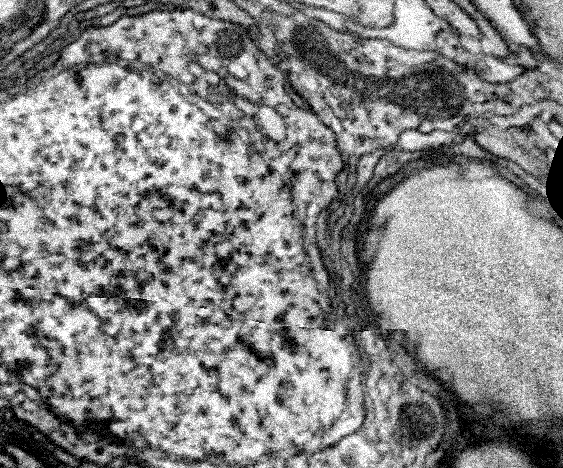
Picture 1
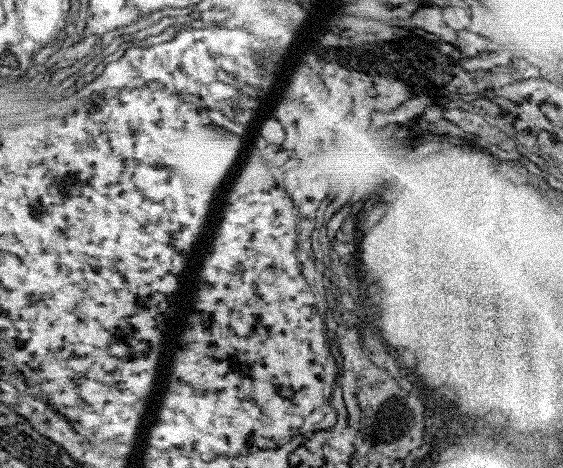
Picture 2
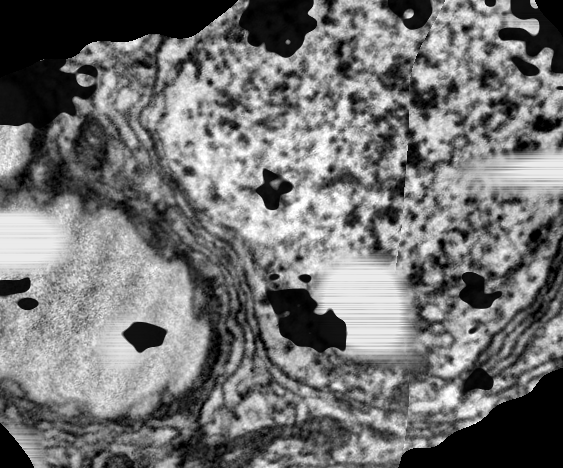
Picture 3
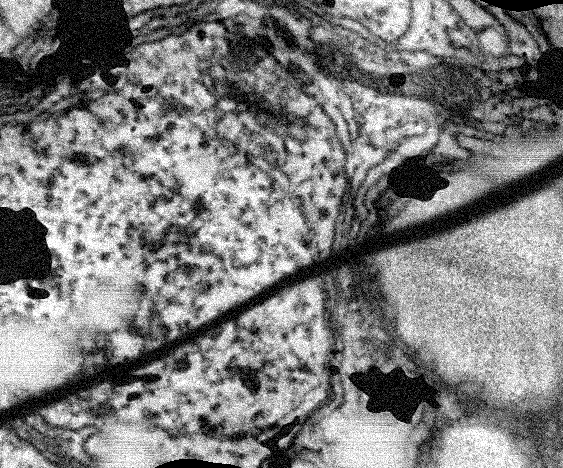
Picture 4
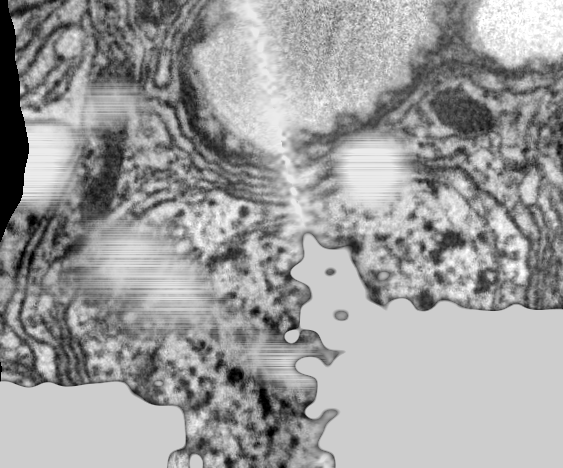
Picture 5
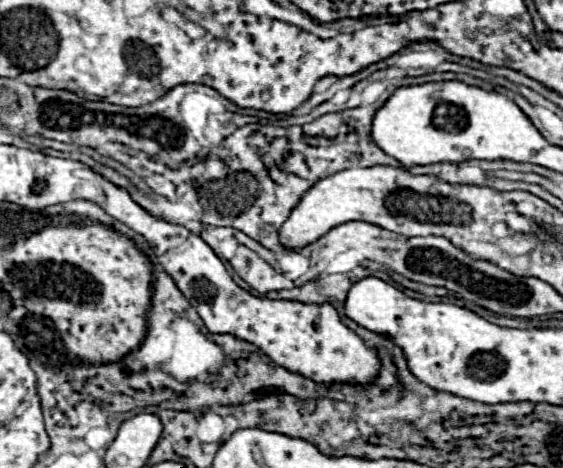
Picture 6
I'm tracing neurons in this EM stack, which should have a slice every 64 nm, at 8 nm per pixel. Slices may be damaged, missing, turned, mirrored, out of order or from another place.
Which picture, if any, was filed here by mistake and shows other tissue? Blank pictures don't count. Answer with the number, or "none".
6

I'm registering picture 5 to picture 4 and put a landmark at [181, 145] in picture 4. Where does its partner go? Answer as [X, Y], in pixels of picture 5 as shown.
[182, 353]

